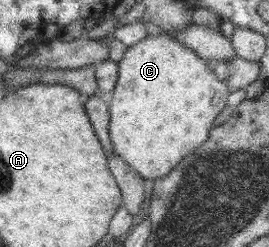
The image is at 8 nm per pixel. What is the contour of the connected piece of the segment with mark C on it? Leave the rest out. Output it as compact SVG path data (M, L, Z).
M150 34L147 38L128 47L118 63L118 78L108 97L111 121L109 137L115 145L115 153L145 179L164 178L189 153L193 153L210 137L213 120L225 112L230 87L213 74L213 67L197 56L195 51L167 34Z

